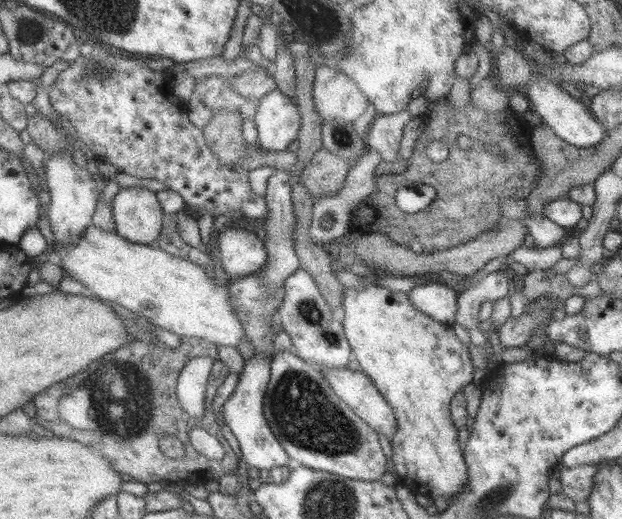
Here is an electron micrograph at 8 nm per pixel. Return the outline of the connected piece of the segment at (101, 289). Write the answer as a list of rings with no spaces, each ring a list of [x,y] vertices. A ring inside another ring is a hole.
[[[95,224],[87,228],[85,234],[81,234],[81,240],[77,240],[75,246],[63,248],[56,243],[54,245],[57,246],[58,262],[66,270],[66,274],[82,283],[86,291],[93,293],[96,298],[117,303],[180,338],[199,337],[208,344],[233,346],[237,350],[241,346],[239,344],[243,340],[245,329],[230,305],[229,280],[226,285],[217,285],[213,273],[207,274],[202,265],[163,252],[156,245],[136,244]]]

